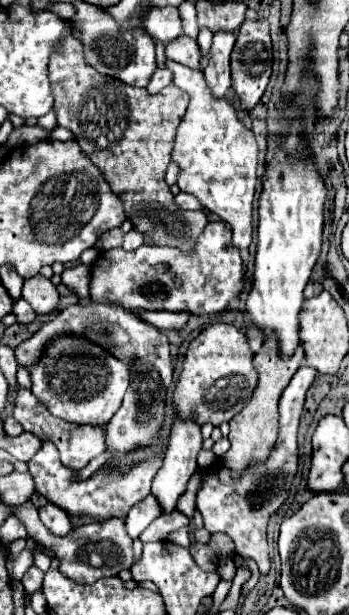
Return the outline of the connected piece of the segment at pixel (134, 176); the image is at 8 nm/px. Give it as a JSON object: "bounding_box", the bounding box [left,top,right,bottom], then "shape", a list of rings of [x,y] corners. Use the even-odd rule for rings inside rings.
{"bounding_box":[50,34,208,252],"shape":[[[72,34],[62,38],[54,46],[54,52],[50,54],[50,84],[56,100],[54,108],[58,114],[58,126],[64,126],[74,132],[74,138],[80,144],[82,152],[86,152],[86,156],[90,156],[90,160],[100,168],[100,172],[114,188],[114,194],[122,198],[126,218],[134,224],[134,228],[138,228],[146,236],[146,244],[176,246],[182,248],[184,252],[186,248],[194,248],[196,238],[202,234],[202,230],[208,224],[206,214],[200,210],[182,212],[180,208],[174,208],[174,196],[168,184],[164,182],[164,174],[170,164],[176,128],[186,112],[190,96],[174,84],[166,86],[158,96],[150,96],[144,88],[128,88],[128,84],[110,80],[108,76],[98,76],[94,68],[82,62],[82,42]]]}

